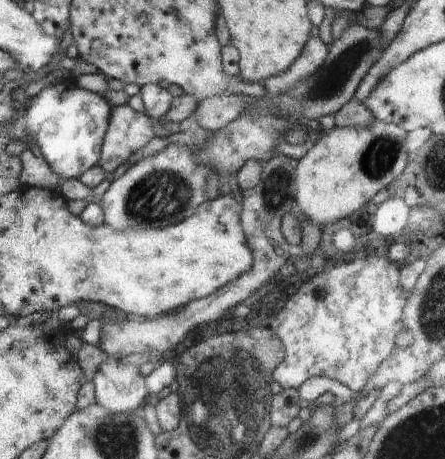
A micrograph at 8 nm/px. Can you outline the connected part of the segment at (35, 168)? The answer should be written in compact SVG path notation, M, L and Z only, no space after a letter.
M26 148L19 155L22 161L22 170L18 178L22 185L58 191L62 180L46 162L46 159L37 157Z

